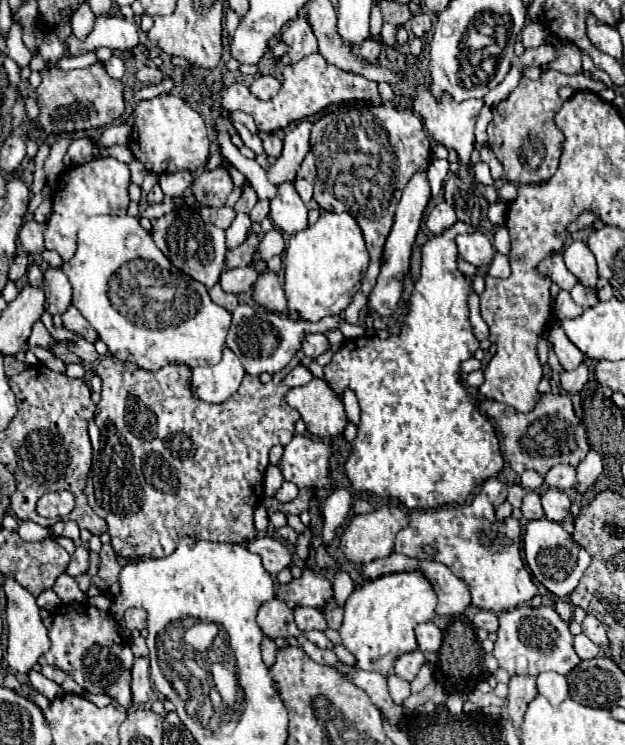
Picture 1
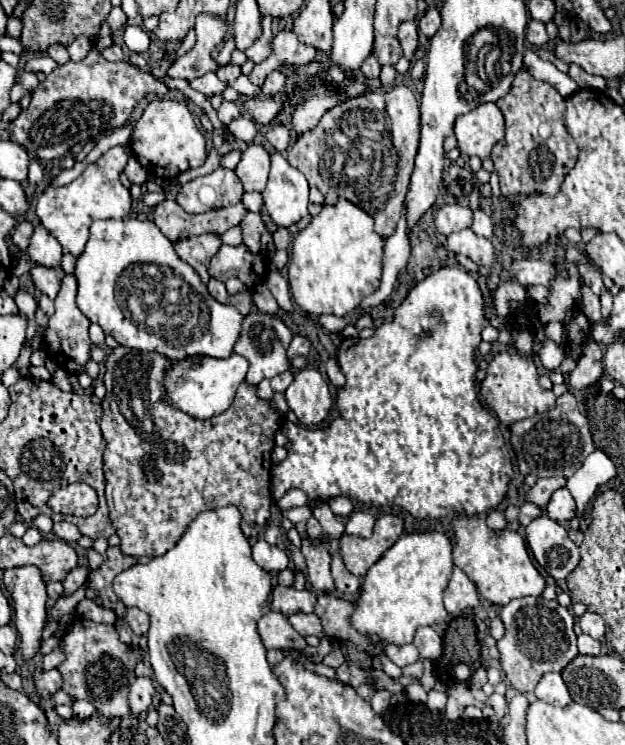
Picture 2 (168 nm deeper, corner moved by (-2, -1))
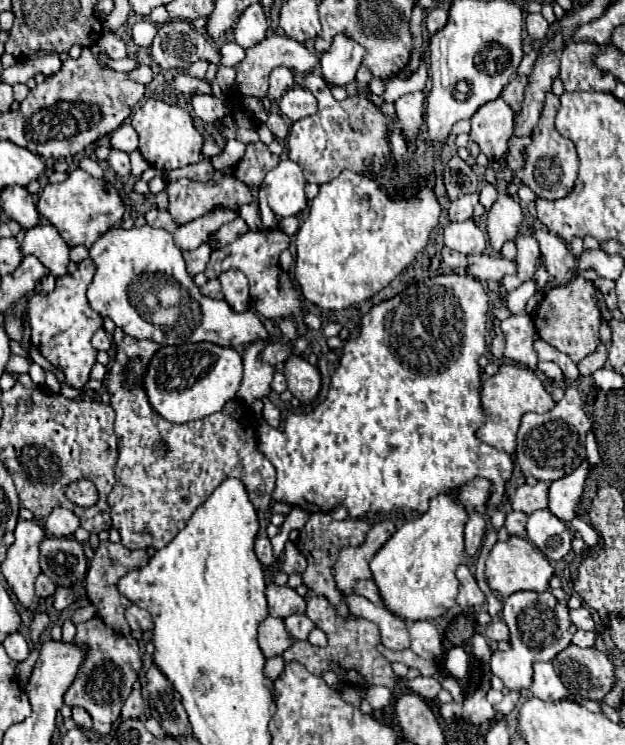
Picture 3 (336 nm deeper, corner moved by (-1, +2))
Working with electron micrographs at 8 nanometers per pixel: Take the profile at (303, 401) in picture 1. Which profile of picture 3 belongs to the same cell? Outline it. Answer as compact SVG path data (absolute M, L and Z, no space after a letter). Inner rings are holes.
M293 355L285 363L283 373L287 377L287 385L289 385L289 391L293 393L293 397L297 397L301 403L309 403L309 401L317 399L317 395L321 391L321 375L311 363Z

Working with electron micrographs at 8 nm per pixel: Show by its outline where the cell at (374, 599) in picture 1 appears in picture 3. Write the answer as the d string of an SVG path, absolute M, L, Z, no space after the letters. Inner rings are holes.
M473 479L459 491L459 501L457 503L453 501L451 495L437 495L435 499L431 499L427 513L419 515L413 521L407 521L375 553L375 557L371 559L373 581L375 581L377 589L379 589L383 605L391 613L395 613L395 617L399 617L403 621L429 621L429 619L441 617L443 613L447 613L455 605L457 587L459 587L457 577L455 577L455 569L463 561L463 527L465 527L465 521L467 521L467 511L465 509L485 511L487 501L489 501L489 491L491 491L489 481Z

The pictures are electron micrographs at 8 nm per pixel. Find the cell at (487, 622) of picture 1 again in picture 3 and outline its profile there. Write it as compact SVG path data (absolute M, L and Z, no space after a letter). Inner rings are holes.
M491 621L485 629L485 635L493 641L503 641L503 639L509 639L509 629L503 621Z

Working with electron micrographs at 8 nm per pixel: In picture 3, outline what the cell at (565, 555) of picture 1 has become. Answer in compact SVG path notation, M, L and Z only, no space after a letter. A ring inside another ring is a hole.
M535 511L527 521L527 539L539 547L549 561L561 561L571 551L573 533L567 523L559 521L551 511Z

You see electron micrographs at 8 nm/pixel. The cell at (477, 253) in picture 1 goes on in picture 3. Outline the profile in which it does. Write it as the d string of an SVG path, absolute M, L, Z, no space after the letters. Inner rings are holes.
M467 219L445 227L445 245L465 255L479 255L487 249L487 237L471 219Z

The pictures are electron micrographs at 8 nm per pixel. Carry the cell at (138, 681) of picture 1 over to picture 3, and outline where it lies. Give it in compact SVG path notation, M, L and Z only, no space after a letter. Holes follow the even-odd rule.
M133 689L133 693L127 697L123 709L121 709L121 717L129 719L129 717L139 717L145 713L145 701L141 697L139 689Z

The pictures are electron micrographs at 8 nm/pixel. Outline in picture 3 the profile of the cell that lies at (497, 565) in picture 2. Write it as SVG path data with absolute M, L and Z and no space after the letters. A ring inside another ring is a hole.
M517 535L509 537L503 543L497 541L485 561L487 585L493 591L501 593L503 597L509 597L515 591L547 591L551 577L553 577L553 567L549 565L547 557L541 555L539 549L535 549L535 545L531 545L527 539Z

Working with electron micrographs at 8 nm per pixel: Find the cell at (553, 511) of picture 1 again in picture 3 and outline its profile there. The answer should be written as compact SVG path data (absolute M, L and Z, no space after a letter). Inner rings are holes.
M583 461L581 467L577 467L571 475L553 481L549 487L549 511L565 523L569 523L577 515L587 473L589 465Z

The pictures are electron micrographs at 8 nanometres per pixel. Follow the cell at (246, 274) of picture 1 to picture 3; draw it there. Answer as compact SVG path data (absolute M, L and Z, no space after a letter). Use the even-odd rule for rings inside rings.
M225 271L219 275L219 281L223 285L223 295L225 301L235 309L235 311L245 311L249 309L249 285L247 277L243 277L241 271Z

